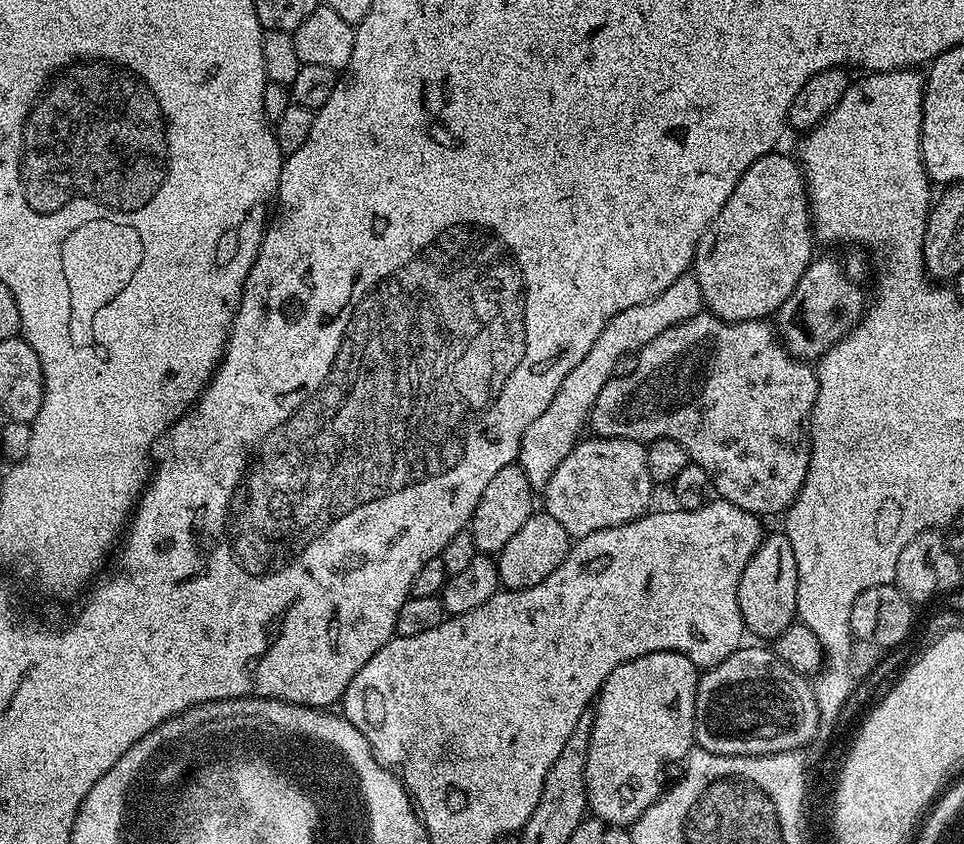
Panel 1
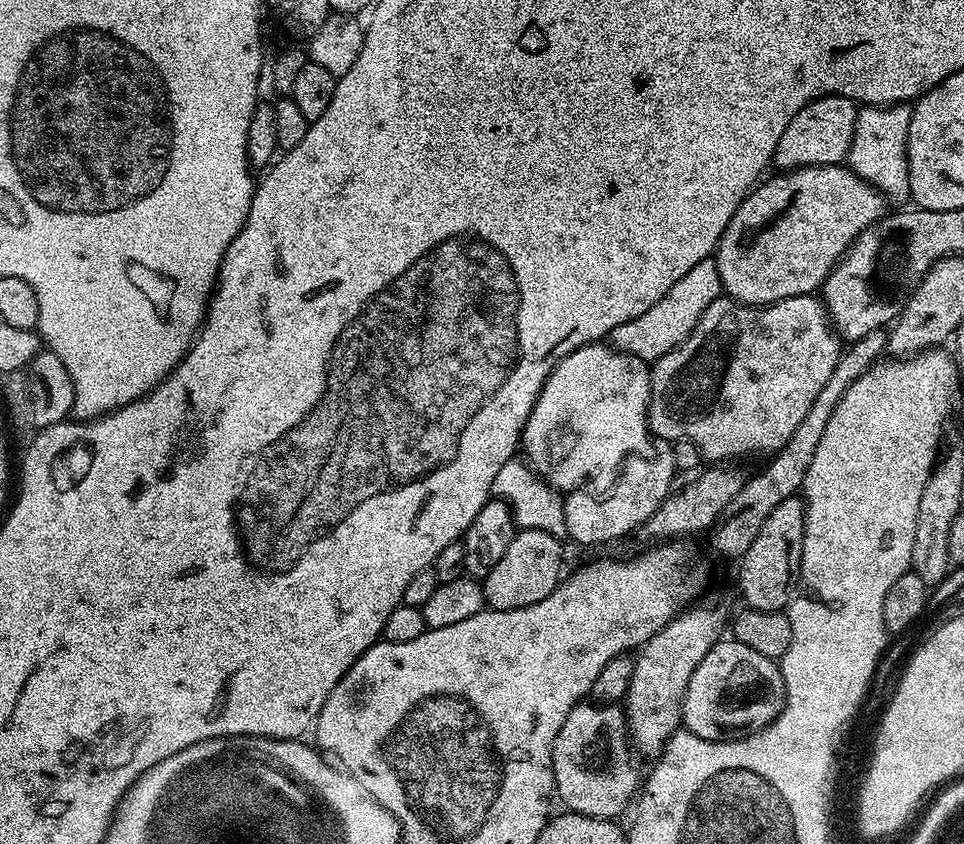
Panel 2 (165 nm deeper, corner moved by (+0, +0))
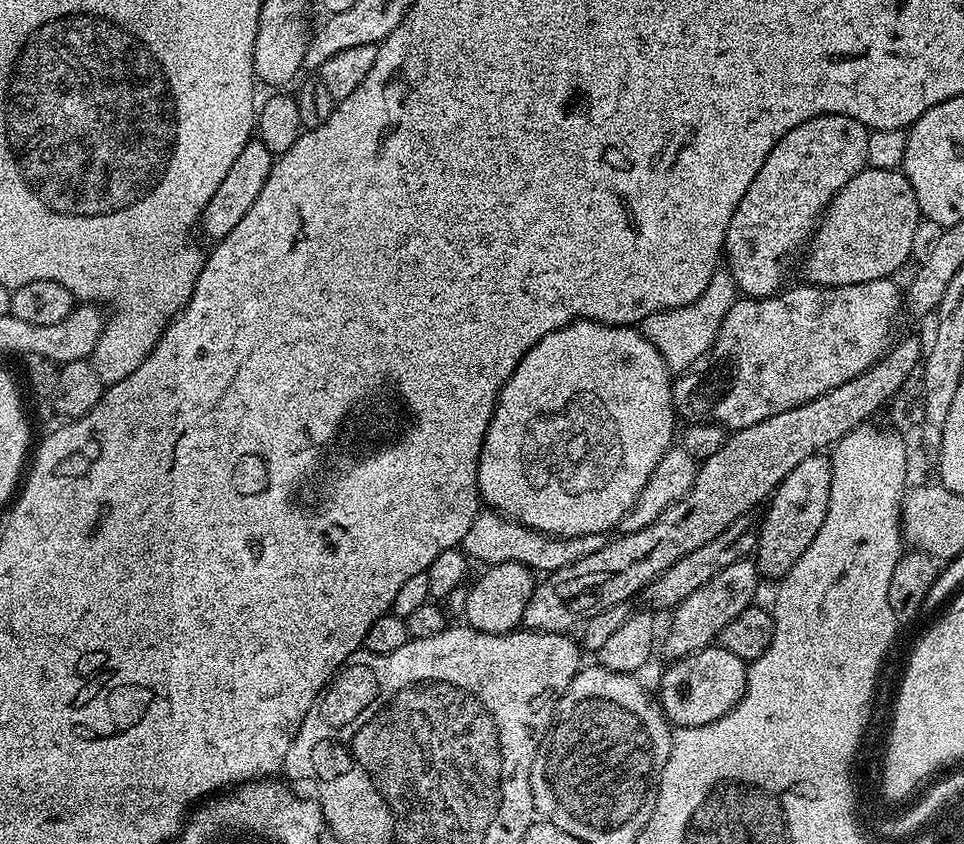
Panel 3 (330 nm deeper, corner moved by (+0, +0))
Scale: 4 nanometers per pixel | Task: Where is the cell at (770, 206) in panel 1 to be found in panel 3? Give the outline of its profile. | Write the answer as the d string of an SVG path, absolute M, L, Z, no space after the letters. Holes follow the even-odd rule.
M866 166L828 204L828 209L820 217L820 223L807 245L808 257L804 260L804 272L811 283L825 288L850 286L862 282L887 280L895 277L896 271L908 260L912 247L916 244L916 231L922 225L918 198L914 198L914 186L904 177L903 171L895 168L874 168Z

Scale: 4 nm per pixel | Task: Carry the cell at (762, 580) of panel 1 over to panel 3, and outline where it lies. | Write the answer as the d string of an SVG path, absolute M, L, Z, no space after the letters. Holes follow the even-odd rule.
M817 454L798 462L798 466L794 466L794 470L790 470L790 474L786 474L786 478L782 478L782 482L767 501L768 513L765 514L764 520L762 516L758 524L754 559L761 577L768 579L769 576L773 582L779 581L792 569L794 562L798 562L798 558L802 558L802 554L806 554L806 546L810 546L810 542L814 542L814 534L818 534L818 530L822 530L822 522L826 522L826 514L830 506L831 481L832 461L824 454Z

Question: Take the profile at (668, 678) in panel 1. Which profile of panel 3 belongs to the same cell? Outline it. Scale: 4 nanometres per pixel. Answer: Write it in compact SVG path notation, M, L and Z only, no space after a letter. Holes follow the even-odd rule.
M755 559L739 560L726 566L726 570L714 574L706 586L698 586L690 598L686 598L681 604L676 605L671 613L672 625L668 628L668 637L663 637L662 648L669 652L669 657L679 658L690 656L693 652L698 652L702 648L707 648L719 637L721 630L742 610L753 607L756 591L760 588L762 577L760 570L756 566Z

